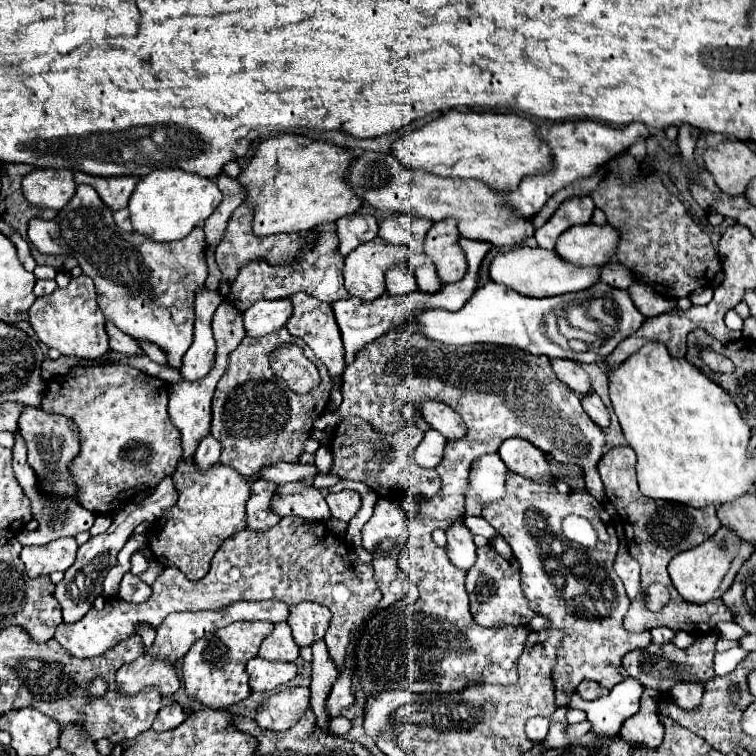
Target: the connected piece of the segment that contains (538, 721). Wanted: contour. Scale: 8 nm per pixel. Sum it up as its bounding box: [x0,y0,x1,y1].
[526,717,550,743]

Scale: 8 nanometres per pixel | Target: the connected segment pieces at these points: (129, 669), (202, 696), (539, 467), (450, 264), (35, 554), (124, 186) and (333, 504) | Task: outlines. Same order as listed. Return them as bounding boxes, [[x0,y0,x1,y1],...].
[[116,653,180,697],[182,621,274,707],[498,439,585,492],[424,217,468,283],[20,537,76,577],[72,171,140,211],[326,489,362,521]]

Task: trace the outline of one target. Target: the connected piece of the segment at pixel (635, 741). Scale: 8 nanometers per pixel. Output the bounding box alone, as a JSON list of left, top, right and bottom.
[620,689,664,749]

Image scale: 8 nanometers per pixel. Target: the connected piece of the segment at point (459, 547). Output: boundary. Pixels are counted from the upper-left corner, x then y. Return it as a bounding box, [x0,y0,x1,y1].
[446,519,476,571]

